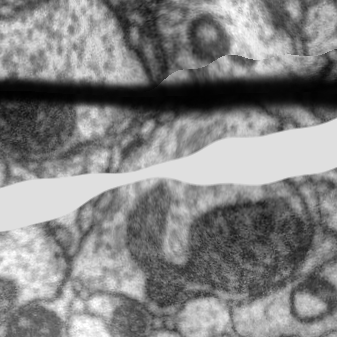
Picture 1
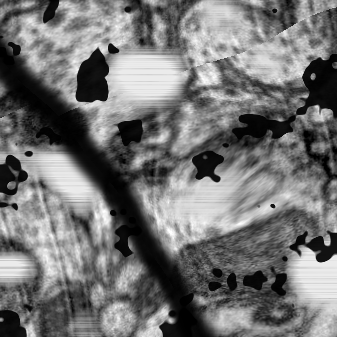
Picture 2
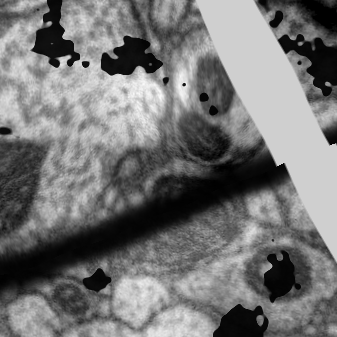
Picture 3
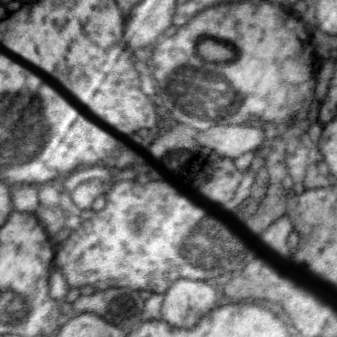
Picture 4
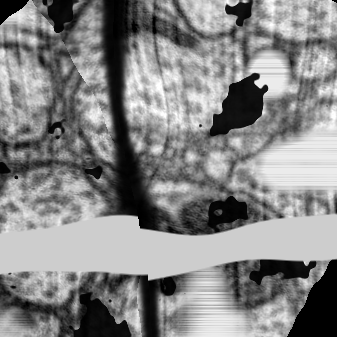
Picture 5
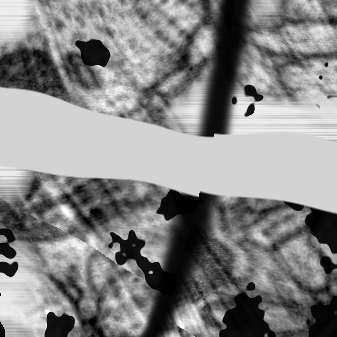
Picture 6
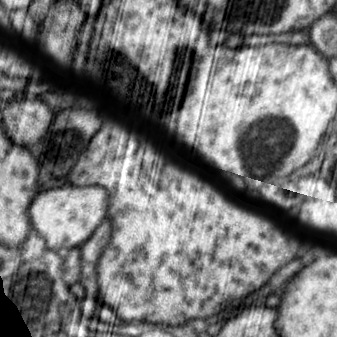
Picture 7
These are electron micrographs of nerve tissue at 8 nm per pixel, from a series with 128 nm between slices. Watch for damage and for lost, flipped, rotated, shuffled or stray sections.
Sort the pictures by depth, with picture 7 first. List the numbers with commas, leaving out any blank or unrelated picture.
7, 5, 2, 6, 1, 3, 4

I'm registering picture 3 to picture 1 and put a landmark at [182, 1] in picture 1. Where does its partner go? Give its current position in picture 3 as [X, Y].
[197, 33]

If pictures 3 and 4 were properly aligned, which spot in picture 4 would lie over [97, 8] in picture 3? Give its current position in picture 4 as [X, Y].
[82, 9]

